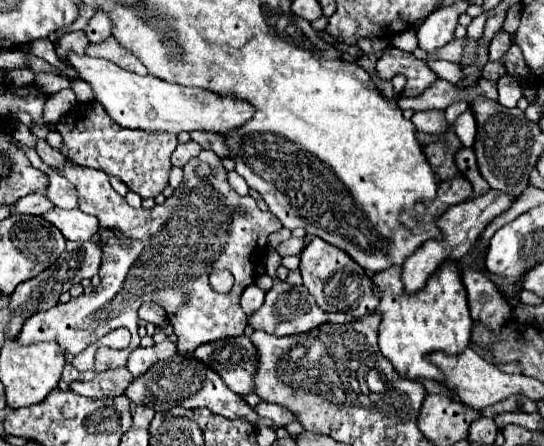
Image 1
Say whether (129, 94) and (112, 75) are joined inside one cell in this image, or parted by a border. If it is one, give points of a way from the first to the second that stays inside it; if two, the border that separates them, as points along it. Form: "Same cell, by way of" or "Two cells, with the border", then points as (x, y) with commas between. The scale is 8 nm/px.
Same cell, by way of (120, 84)

